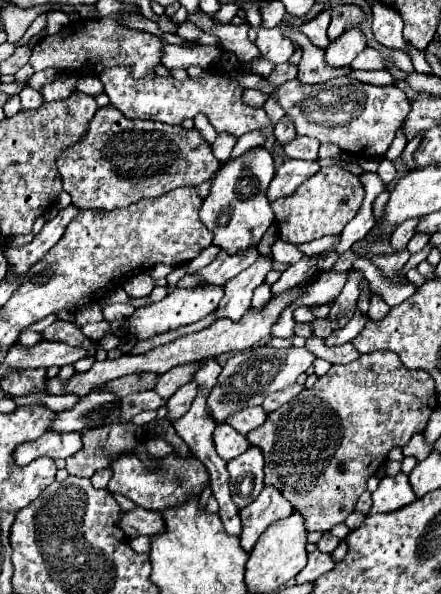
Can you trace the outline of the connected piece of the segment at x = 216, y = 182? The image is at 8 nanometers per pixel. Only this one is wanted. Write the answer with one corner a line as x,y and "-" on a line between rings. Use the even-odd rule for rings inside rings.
258,147
256,151
246,151
242,157
222,165
216,171
216,177
210,179
212,195
204,199
200,209
200,221
206,225
206,229
214,233
214,245
234,255
260,243
268,227
274,223
274,215
266,199
266,189
272,177
274,159
264,147

